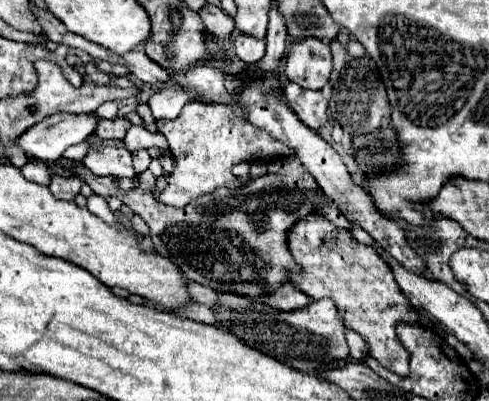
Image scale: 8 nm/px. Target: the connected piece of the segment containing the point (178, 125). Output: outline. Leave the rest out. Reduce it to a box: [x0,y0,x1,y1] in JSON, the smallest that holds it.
[156,101,292,207]

